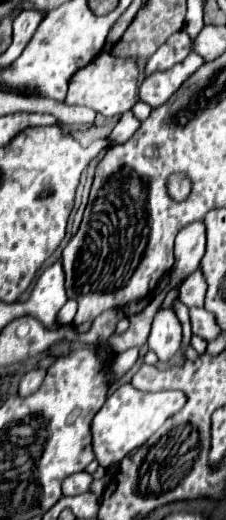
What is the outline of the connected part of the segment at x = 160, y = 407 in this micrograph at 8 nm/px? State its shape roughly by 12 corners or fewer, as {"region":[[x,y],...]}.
{"region":[[114,390],[92,418],[110,468],[186,404],[182,392]]}

